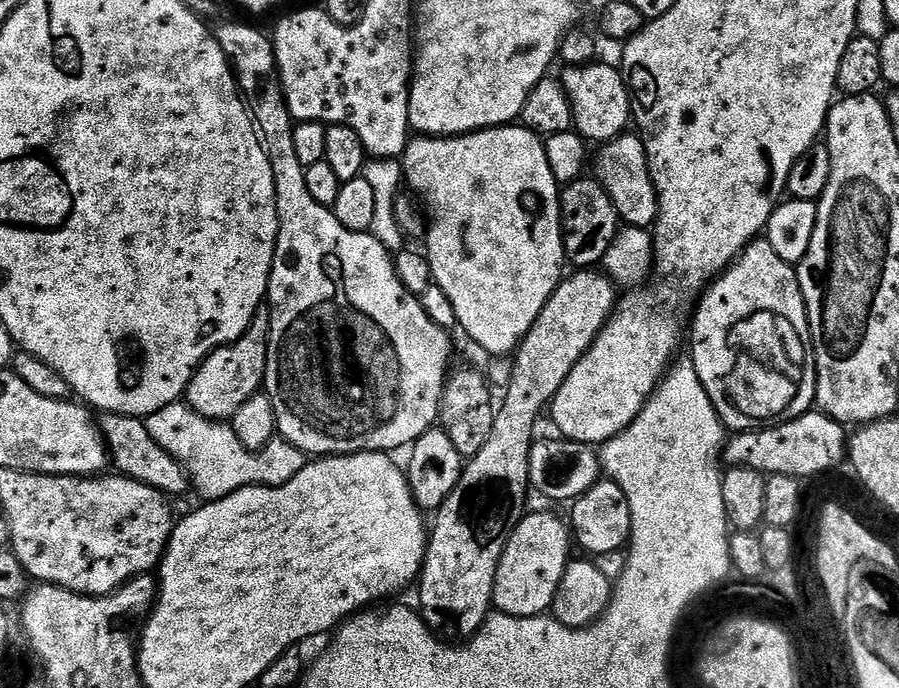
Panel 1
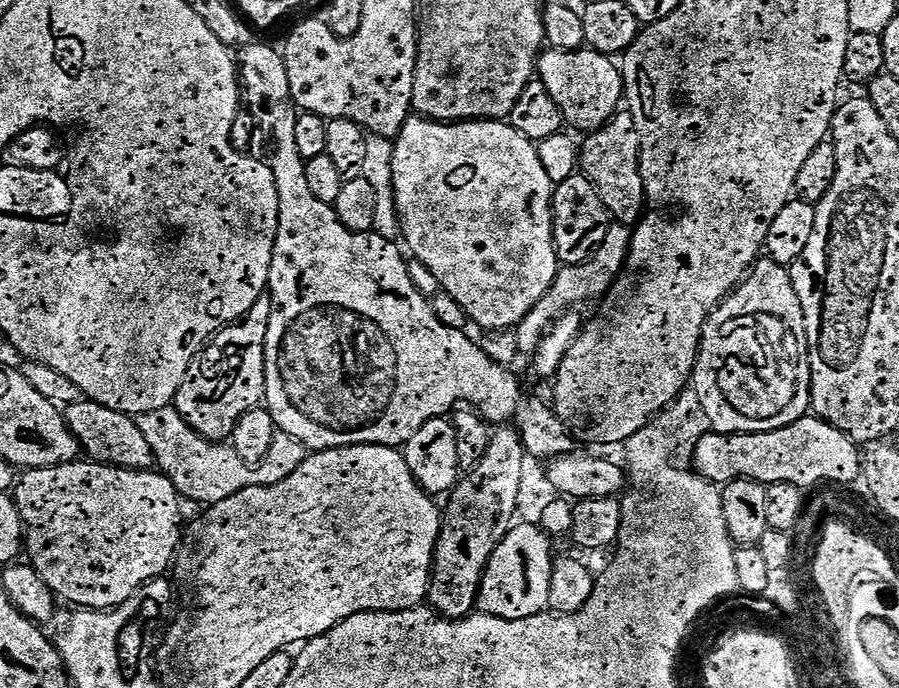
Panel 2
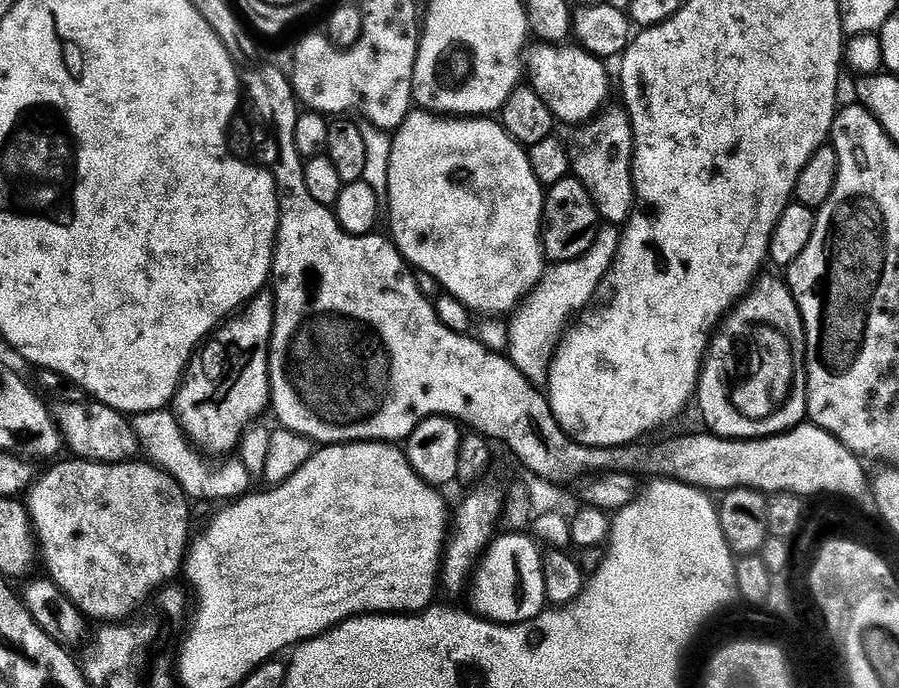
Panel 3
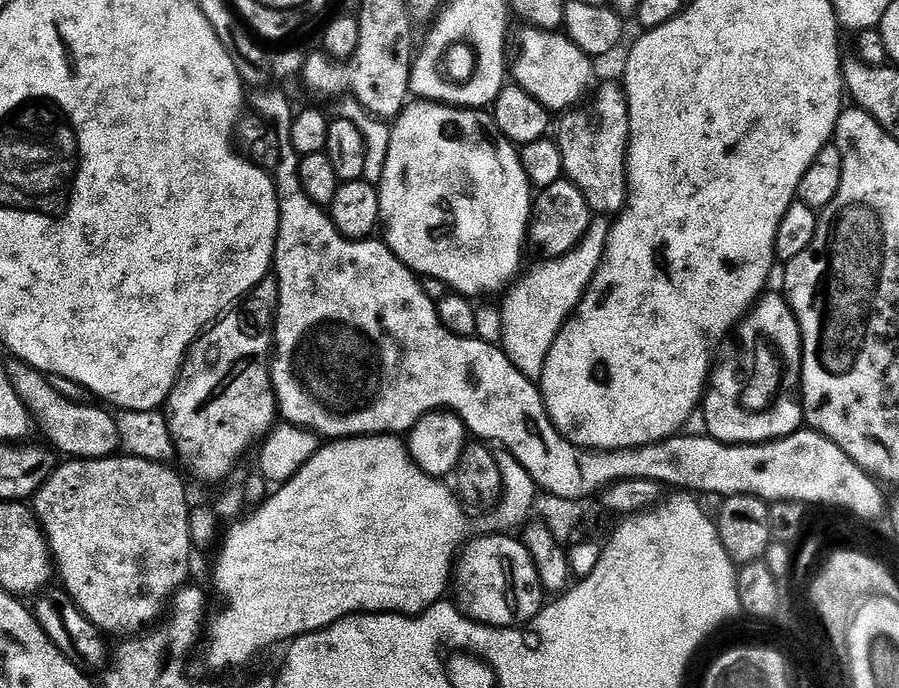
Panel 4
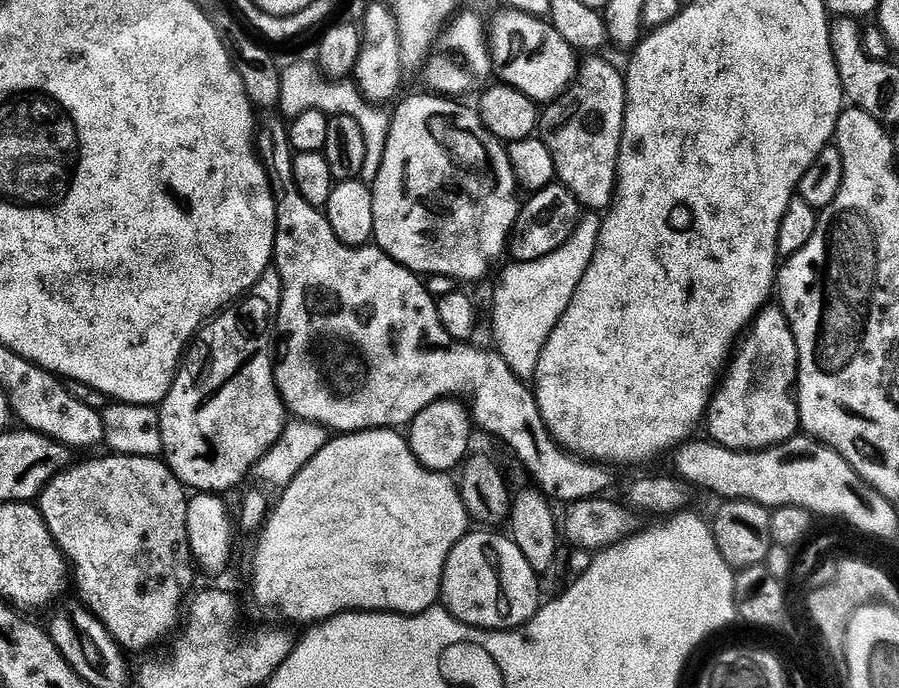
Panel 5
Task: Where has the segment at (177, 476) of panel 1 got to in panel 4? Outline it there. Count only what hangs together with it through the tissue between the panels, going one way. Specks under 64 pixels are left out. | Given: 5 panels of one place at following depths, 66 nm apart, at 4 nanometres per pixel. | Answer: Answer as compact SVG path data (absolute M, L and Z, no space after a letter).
M8 358L8 361L3 361L2 367L8 372L8 378L18 398L28 409L29 416L52 439L51 447L57 453L81 460L103 460L117 451L120 435L113 413L103 412L100 406L82 406L78 402L70 402L70 398L62 398L55 383L45 373L31 368L22 360Z

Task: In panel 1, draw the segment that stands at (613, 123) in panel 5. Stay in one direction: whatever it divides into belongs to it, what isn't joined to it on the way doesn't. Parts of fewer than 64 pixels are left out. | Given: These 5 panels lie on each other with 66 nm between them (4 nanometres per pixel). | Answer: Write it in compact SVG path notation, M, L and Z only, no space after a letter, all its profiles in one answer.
M636 134L615 136L606 144L599 145L596 156L595 179L599 180L606 194L614 202L616 212L627 226L651 229L656 222L656 213L660 207L656 201L654 182L648 169L648 155L644 142Z

